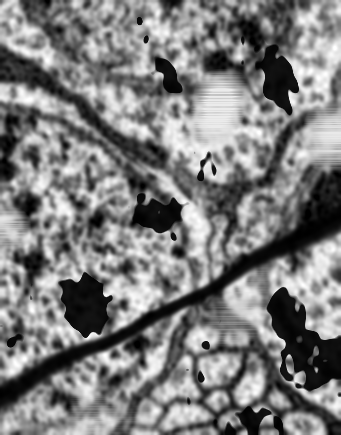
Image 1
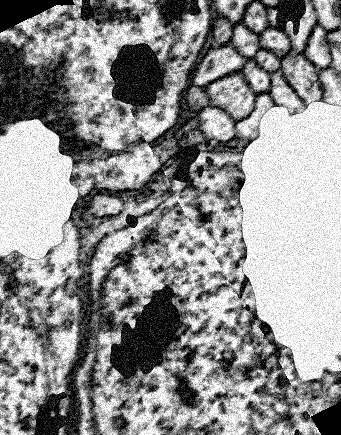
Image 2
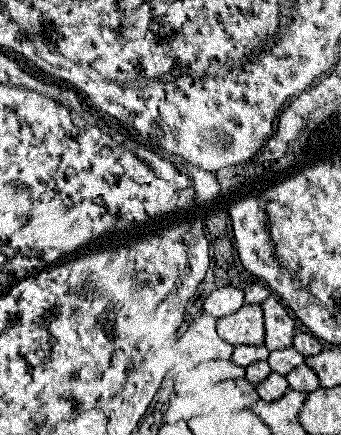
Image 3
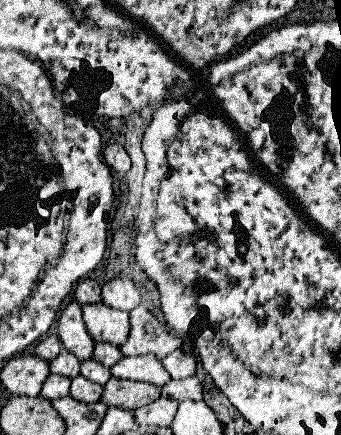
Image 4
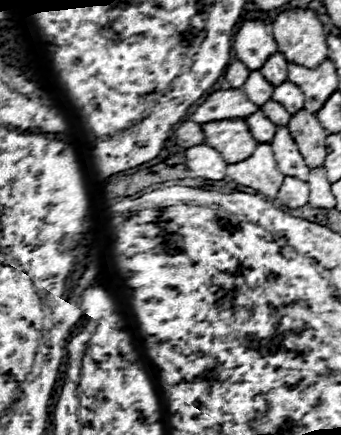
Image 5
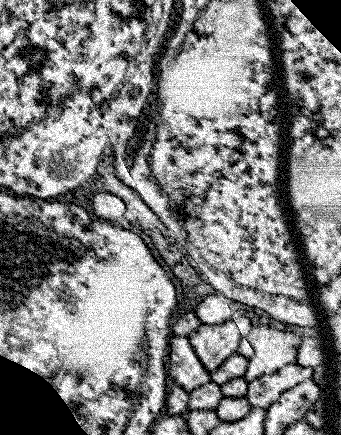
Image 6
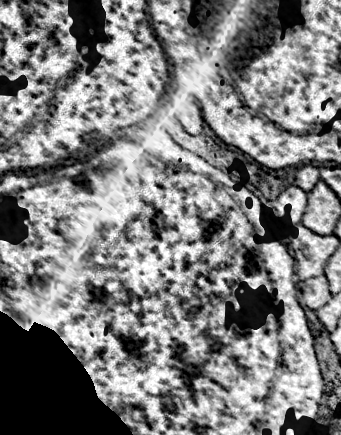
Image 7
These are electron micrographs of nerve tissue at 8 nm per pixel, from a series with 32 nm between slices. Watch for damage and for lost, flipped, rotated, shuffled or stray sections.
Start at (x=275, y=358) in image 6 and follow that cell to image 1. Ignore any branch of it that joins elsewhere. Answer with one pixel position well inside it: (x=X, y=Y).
(x=180, y=384)

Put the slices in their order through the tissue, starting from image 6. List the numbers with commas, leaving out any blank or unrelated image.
6, 3, 2, 5, 7, 4, 1

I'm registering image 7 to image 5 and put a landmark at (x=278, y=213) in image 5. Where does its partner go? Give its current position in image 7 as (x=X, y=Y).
(x=293, y=293)

